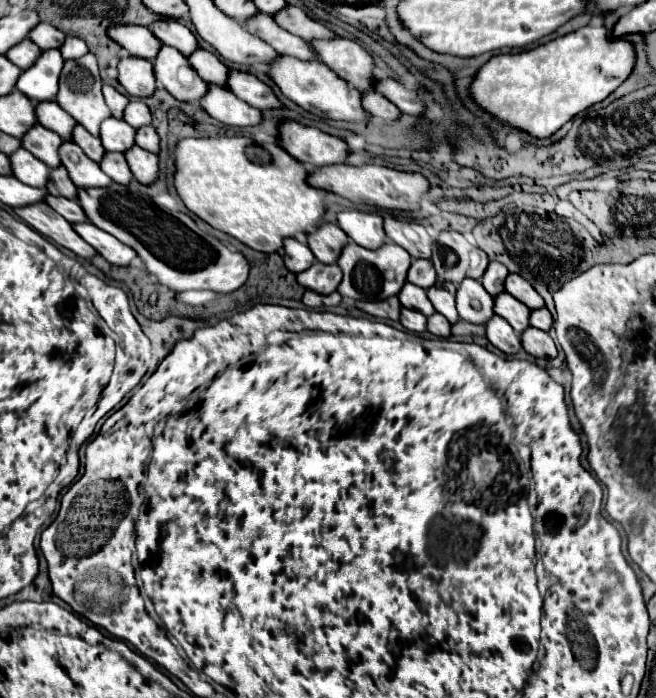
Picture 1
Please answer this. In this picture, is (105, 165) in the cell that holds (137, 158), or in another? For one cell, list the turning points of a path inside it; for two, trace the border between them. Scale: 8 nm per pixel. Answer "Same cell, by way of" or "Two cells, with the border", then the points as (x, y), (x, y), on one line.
Two cells, with the border (124, 153), (125, 159), (128, 163), (128, 168), (131, 168), (134, 182)

